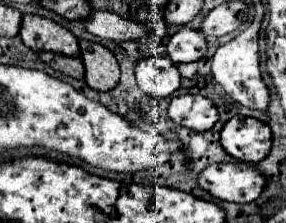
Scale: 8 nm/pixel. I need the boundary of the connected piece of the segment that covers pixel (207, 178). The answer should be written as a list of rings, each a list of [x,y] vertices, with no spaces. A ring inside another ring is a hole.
[[[247,163],[207,165],[199,173],[197,183],[215,199],[233,203],[251,203],[261,195],[265,187],[263,175],[253,165]]]

